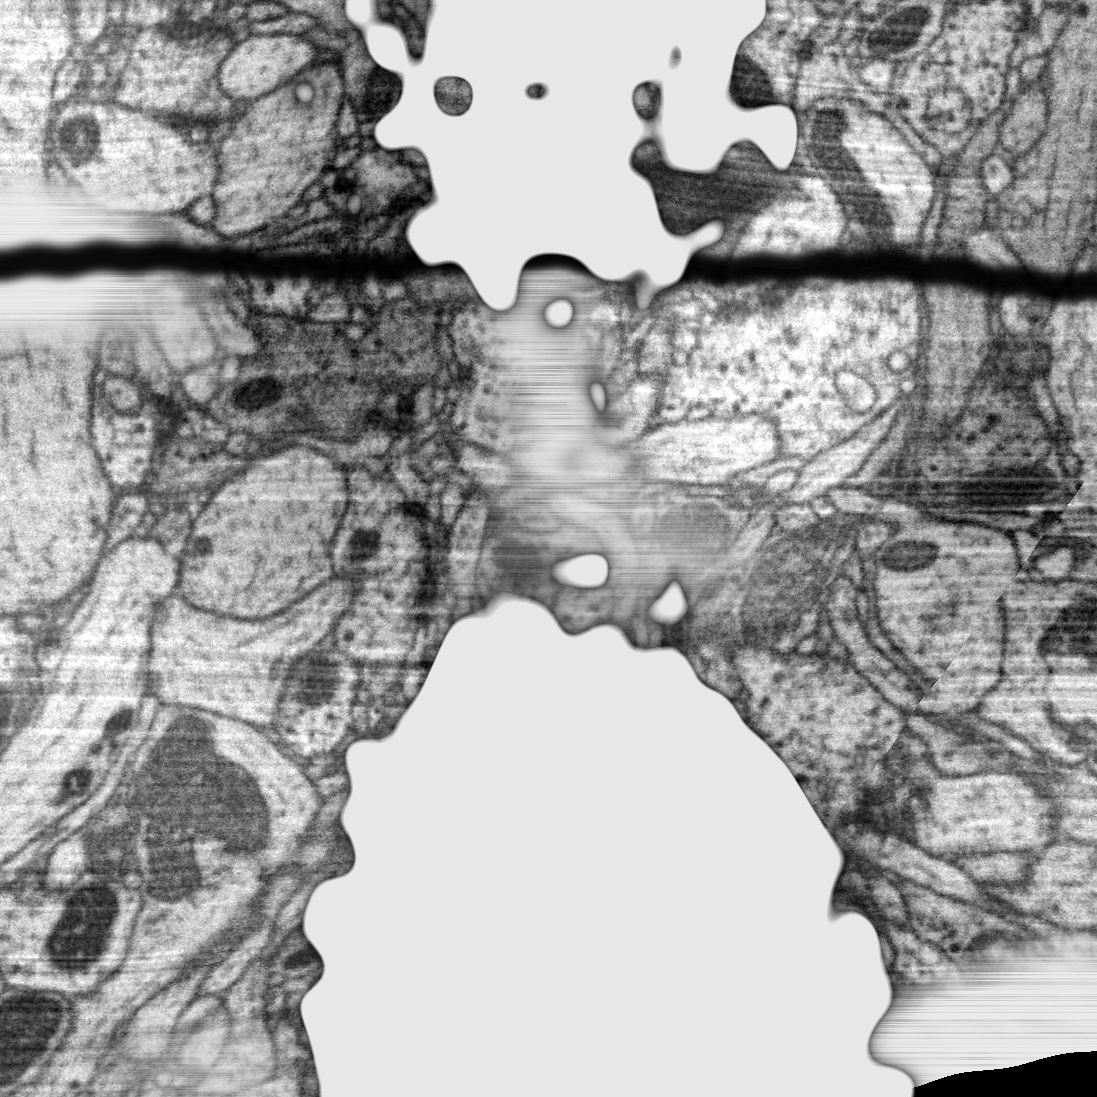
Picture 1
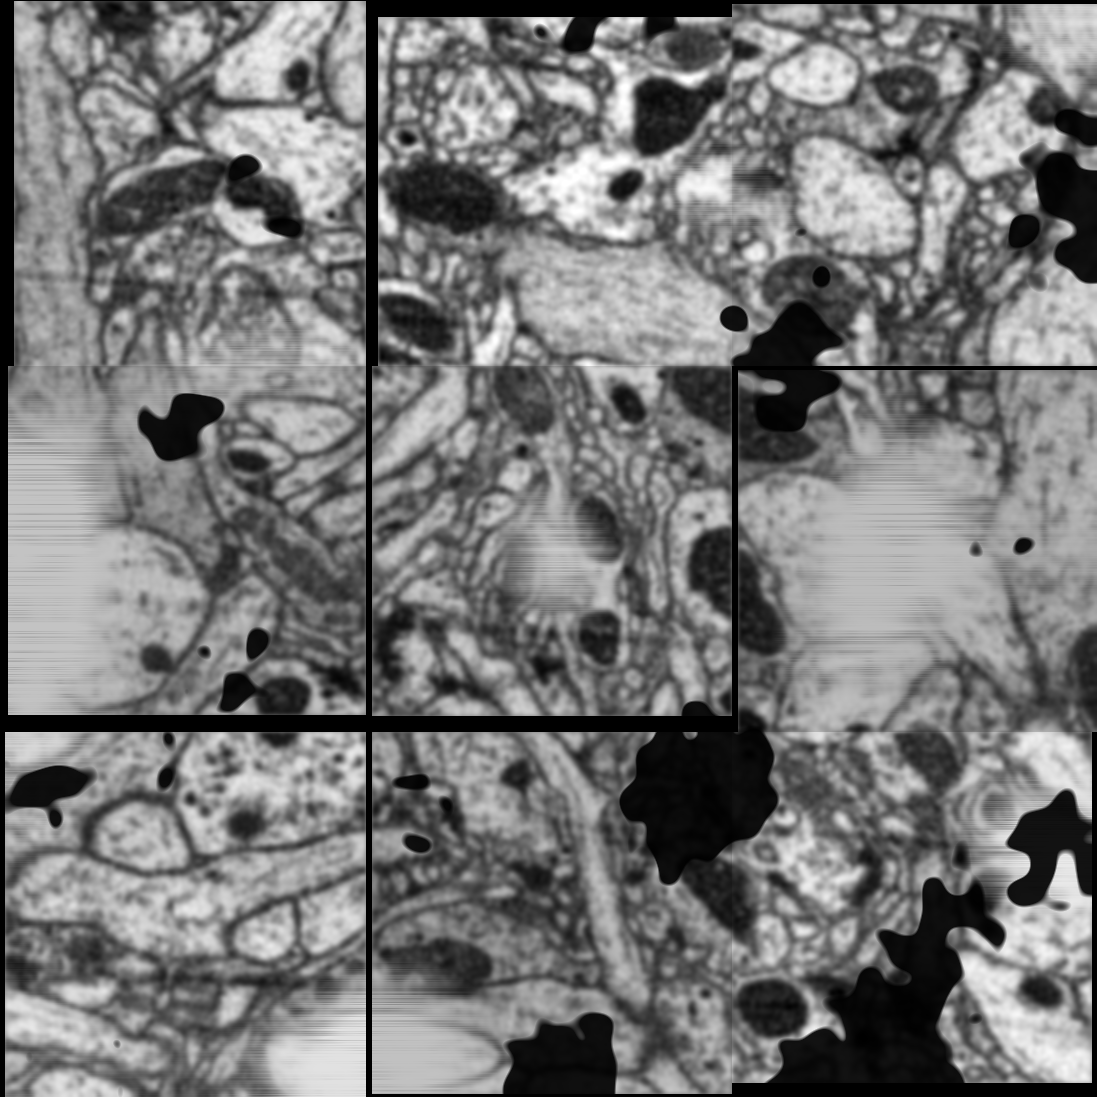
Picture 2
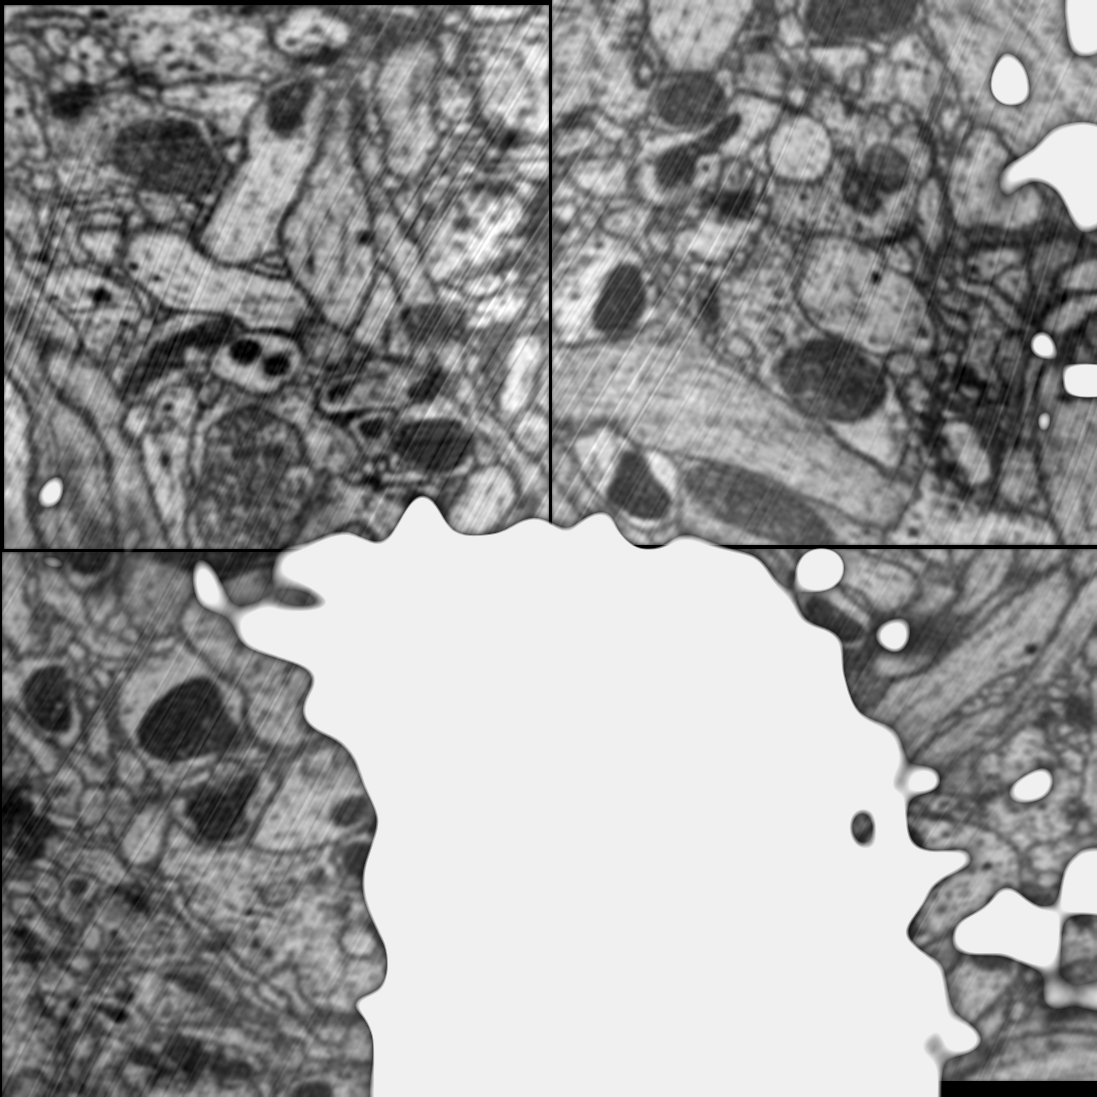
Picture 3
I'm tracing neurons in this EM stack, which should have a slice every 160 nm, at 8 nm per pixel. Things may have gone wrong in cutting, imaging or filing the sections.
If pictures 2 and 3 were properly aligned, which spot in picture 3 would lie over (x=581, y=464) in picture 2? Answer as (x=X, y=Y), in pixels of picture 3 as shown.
(x=40, y=647)

